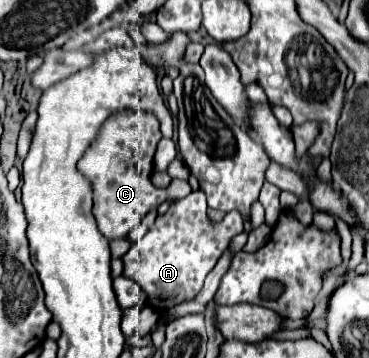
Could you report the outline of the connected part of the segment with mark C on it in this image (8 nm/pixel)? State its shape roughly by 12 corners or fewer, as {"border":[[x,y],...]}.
{"border":[[120,111],[78,169],[104,237],[128,235],[152,207],[192,189],[150,175],[154,115]]}

